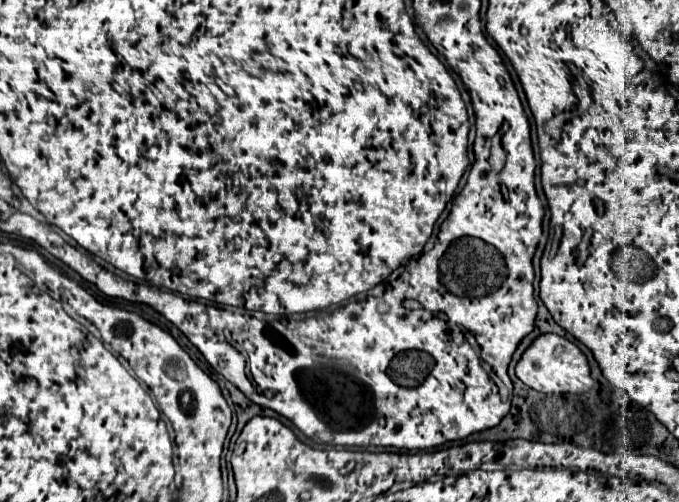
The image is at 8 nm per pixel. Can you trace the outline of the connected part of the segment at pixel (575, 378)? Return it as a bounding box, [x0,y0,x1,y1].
[516,334,594,394]

